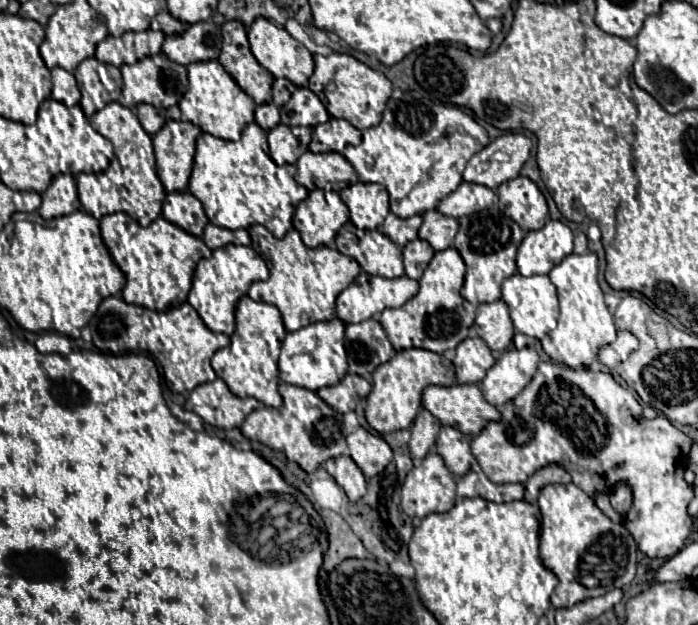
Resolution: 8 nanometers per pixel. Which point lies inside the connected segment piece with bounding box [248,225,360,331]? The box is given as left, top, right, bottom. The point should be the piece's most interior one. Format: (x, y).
(304, 283)

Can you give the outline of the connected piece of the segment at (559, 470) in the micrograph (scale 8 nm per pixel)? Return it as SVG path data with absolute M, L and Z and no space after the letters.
M556 463L538 469L538 471L526 481L526 501L536 503L538 491L540 491L544 485L550 485L550 483L570 483L570 473L568 473L562 465L556 465Z

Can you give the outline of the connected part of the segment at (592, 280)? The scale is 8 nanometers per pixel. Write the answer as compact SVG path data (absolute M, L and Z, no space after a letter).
M594 251L582 255L566 255L554 269L548 273L550 281L558 289L560 299L560 317L556 331L550 331L542 339L544 353L558 363L566 363L568 367L584 367L596 359L600 347L616 341L614 317L610 315L604 293L598 285L598 257Z

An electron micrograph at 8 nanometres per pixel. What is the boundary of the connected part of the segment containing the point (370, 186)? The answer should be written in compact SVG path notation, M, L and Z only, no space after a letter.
M356 183L340 191L342 201L350 209L350 221L358 229L378 229L388 209L388 191L378 183Z

